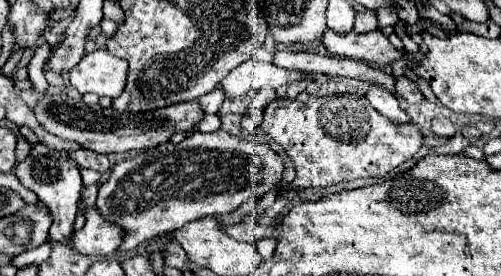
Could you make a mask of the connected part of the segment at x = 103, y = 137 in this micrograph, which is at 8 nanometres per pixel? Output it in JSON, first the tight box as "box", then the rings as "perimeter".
{"box":[35,94,203,154],"perimeter":[[[45,94],[39,98],[35,106],[35,118],[45,126],[45,130],[53,132],[55,136],[69,138],[79,142],[83,148],[95,150],[99,154],[111,152],[131,152],[143,148],[155,148],[171,138],[177,130],[193,130],[193,124],[201,120],[203,110],[195,102],[171,104],[159,110],[151,110],[145,114],[129,114],[119,112],[115,108],[103,108],[101,104],[85,104],[83,100],[71,100],[65,94]]]}

